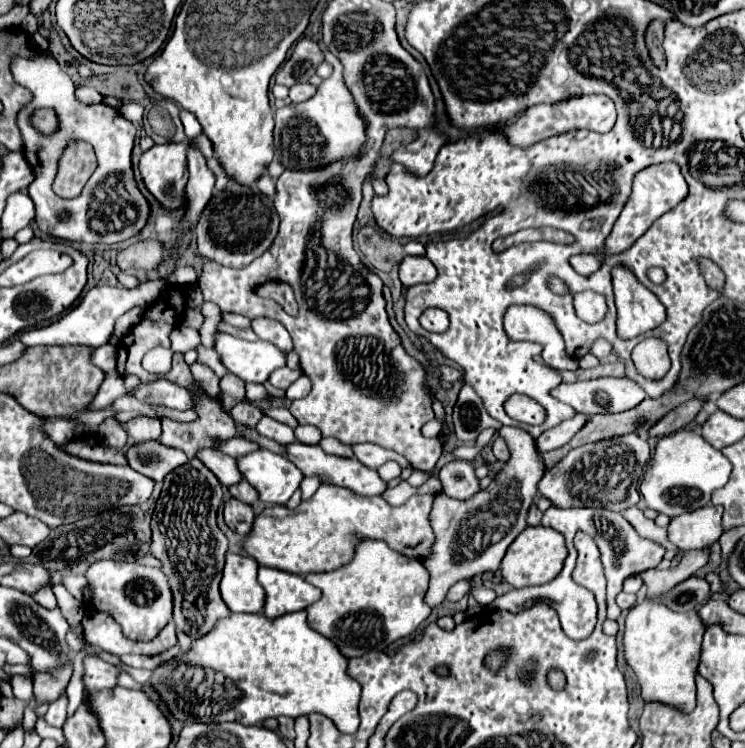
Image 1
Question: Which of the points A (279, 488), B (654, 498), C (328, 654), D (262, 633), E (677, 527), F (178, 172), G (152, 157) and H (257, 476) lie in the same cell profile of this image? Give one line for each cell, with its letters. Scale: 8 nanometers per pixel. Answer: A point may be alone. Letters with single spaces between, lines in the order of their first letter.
A H
B
C D
E
F G

